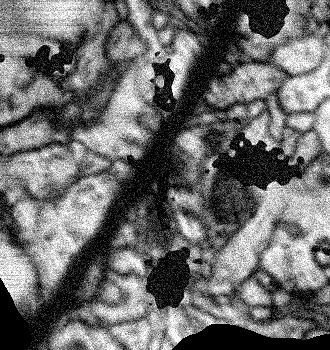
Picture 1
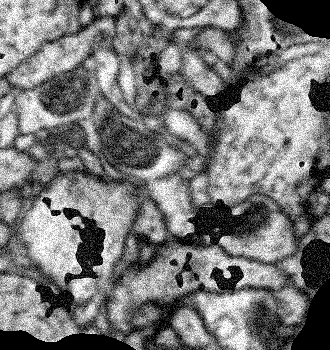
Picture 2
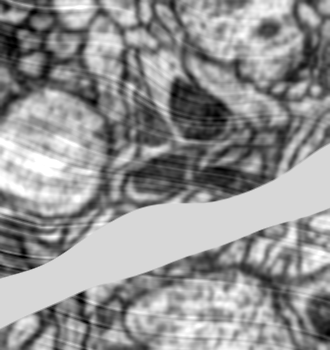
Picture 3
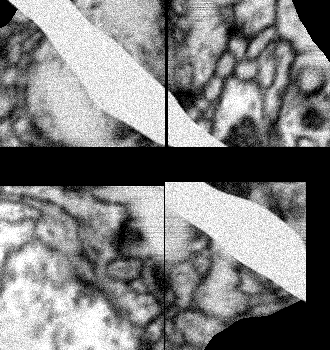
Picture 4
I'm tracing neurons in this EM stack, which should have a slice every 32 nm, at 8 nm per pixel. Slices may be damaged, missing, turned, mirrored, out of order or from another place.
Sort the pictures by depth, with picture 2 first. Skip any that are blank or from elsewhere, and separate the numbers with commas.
2, 3, 1, 4

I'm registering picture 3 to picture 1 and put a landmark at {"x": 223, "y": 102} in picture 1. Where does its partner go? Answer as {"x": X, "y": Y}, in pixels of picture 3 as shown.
{"x": 121, "y": 110}

